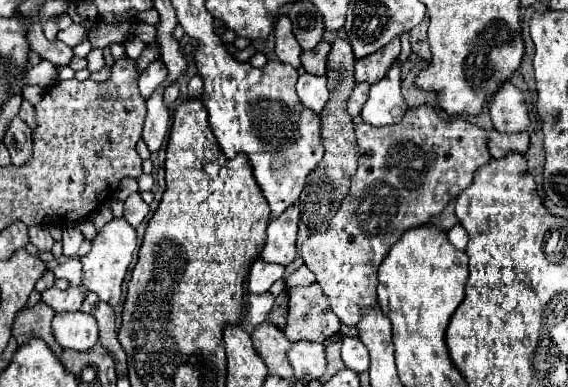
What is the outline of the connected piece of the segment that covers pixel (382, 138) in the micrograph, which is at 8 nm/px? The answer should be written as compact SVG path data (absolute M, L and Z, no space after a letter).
M422 105L418 109L408 109L398 125L374 127L360 123L356 129L360 159L358 171L352 177L352 187L348 197L340 203L336 215L332 217L326 231L312 231L302 245L304 265L316 275L316 283L322 287L332 311L340 317L344 325L356 327L360 321L360 307L370 307L376 303L378 267L384 261L388 249L400 239L400 235L412 227L430 223L450 199L464 191L476 169L490 163L488 153L488 133L464 119L440 119L436 109Z

